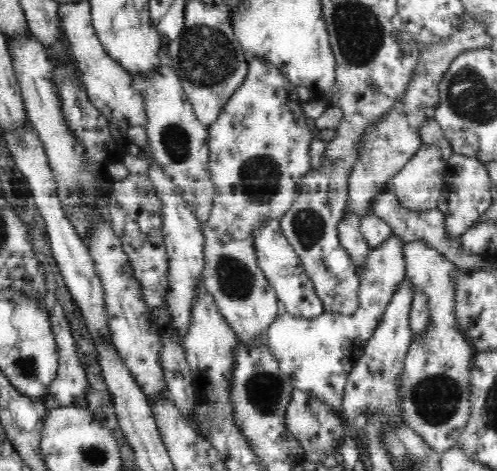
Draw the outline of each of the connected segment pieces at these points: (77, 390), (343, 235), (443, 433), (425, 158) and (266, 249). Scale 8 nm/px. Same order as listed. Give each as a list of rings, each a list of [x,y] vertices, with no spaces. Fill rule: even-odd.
[[[58,304],[51,313],[50,322],[53,335],[55,336],[55,343],[58,347],[59,356],[59,369],[57,370],[57,376],[50,383],[48,390],[44,396],[42,396],[42,402],[45,404],[47,411],[52,408],[62,408],[70,406],[78,406],[86,408],[86,396],[88,396],[88,390],[90,390],[90,383],[88,383],[88,375],[82,367],[80,362],[80,353],[76,349],[76,341],[72,336],[72,329],[70,329],[70,321],[66,316],[66,313],[62,310]]]
[[[346,208],[344,216],[338,224],[340,244],[350,255],[351,262],[357,268],[357,272],[360,272],[360,268],[366,267],[366,258],[368,258],[368,252],[370,252],[370,247],[360,231],[360,221],[361,219],[353,210]]]
[[[421,240],[404,244],[403,251],[405,276],[411,280],[413,288],[425,296],[430,307],[430,327],[425,336],[418,336],[417,340],[412,337],[398,395],[402,400],[405,425],[422,436],[434,451],[442,453],[458,444],[458,437],[466,428],[471,411],[470,362],[476,352],[459,332],[454,319],[454,276],[460,271],[457,265]]]
[[[424,143],[414,153],[414,156],[402,167],[402,170],[392,176],[391,190],[397,196],[399,204],[412,211],[426,211],[437,208],[445,186],[445,171],[447,162],[442,159],[441,148],[437,144]]]
[[[279,219],[269,220],[261,227],[254,234],[255,255],[259,267],[270,281],[274,291],[277,292],[278,300],[282,300],[282,304],[290,315],[298,315],[308,319],[320,316],[324,313],[323,304],[316,294],[313,282],[302,266],[300,257],[288,242],[288,239],[284,237],[280,229]]]

